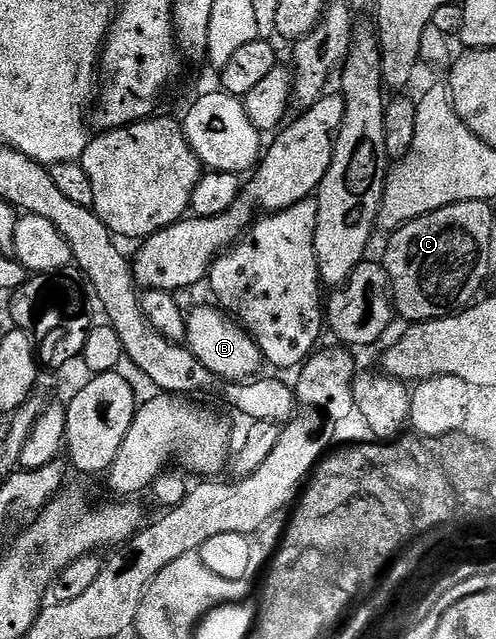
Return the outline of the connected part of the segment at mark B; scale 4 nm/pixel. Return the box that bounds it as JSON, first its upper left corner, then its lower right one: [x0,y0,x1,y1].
[185,305,265,381]

